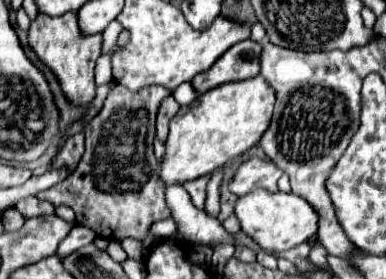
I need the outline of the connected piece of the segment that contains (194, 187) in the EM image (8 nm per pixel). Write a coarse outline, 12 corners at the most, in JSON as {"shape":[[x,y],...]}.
{"shape":[[210,176],[184,184],[196,208],[204,208]]}

